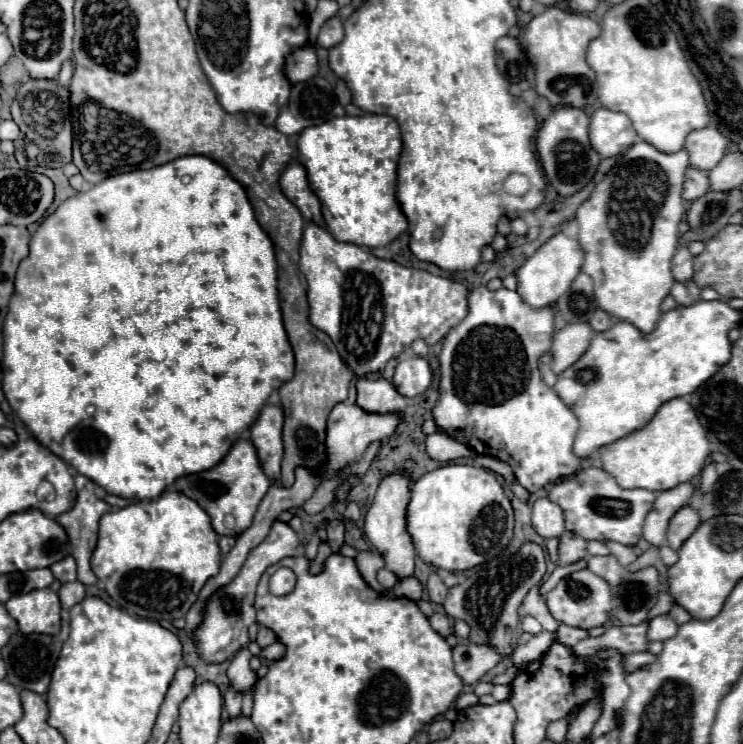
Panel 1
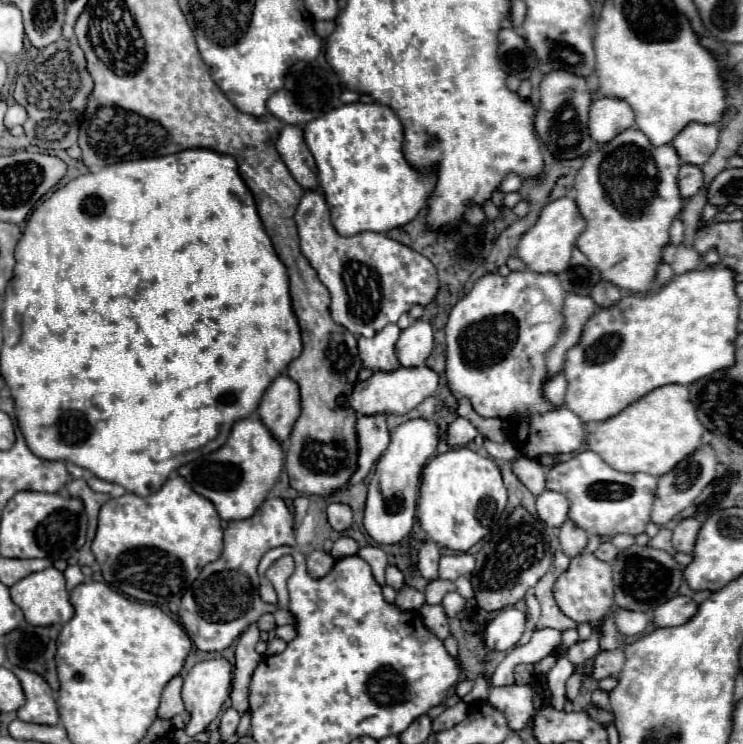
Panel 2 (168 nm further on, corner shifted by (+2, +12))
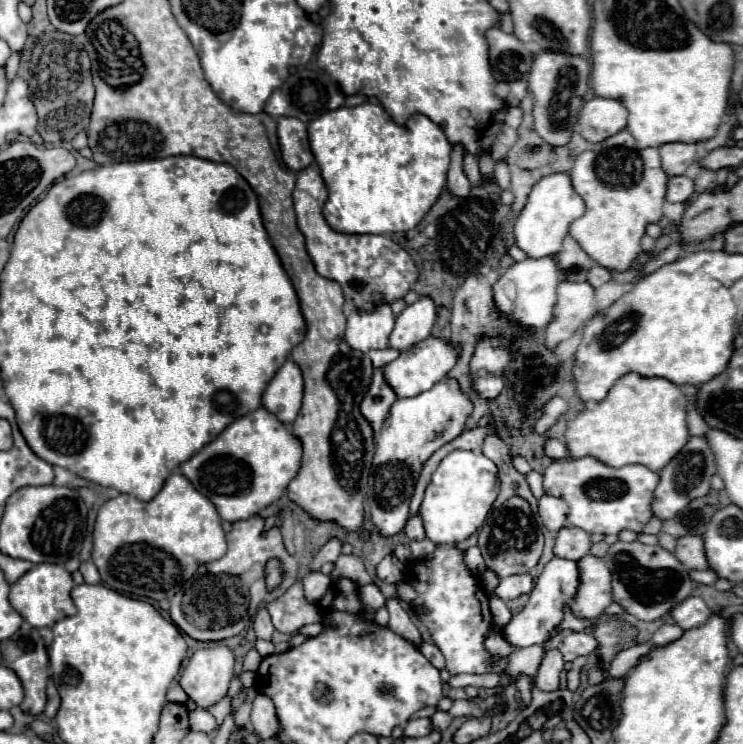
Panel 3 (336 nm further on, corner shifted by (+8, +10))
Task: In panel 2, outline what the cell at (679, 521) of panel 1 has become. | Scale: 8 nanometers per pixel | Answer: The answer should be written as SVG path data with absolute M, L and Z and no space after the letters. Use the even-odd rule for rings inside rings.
M686 518L676 526L674 536L672 536L676 552L684 552L684 554L694 552L694 544L696 544L696 536L698 536L700 526L702 524L696 518Z

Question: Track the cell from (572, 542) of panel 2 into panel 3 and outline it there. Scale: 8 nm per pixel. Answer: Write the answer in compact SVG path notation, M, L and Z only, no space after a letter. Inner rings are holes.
M564 526L558 536L556 536L556 544L554 544L554 554L558 558L566 558L566 560L580 560L582 556L586 556L590 552L590 534L574 528L574 526Z

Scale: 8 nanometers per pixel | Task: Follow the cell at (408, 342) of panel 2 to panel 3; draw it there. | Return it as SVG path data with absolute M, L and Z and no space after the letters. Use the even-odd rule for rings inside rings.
M420 298L412 306L406 306L396 318L396 326L390 334L390 348L408 350L416 342L422 342L430 336L430 330L436 320L434 302L430 298Z

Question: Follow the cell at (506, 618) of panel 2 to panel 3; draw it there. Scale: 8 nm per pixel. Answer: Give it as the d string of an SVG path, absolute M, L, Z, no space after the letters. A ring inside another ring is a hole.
M552 558L542 570L532 594L528 596L526 606L520 612L514 612L510 622L502 626L502 638L516 648L528 648L542 644L550 630L554 630L562 620L562 608L574 598L578 588L578 568L576 562L564 558Z

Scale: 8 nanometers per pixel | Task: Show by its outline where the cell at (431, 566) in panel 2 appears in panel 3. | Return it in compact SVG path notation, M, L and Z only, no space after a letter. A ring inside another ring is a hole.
M420 516L410 518L410 520L406 522L404 532L406 532L406 536L408 536L410 540L424 540L424 538L426 538L426 536L424 536L424 528L422 528L422 520L420 520Z

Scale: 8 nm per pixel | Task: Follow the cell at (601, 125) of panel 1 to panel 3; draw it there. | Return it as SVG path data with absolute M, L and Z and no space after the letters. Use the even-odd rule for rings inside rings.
M592 98L580 110L580 134L596 144L626 128L626 108L620 100Z

